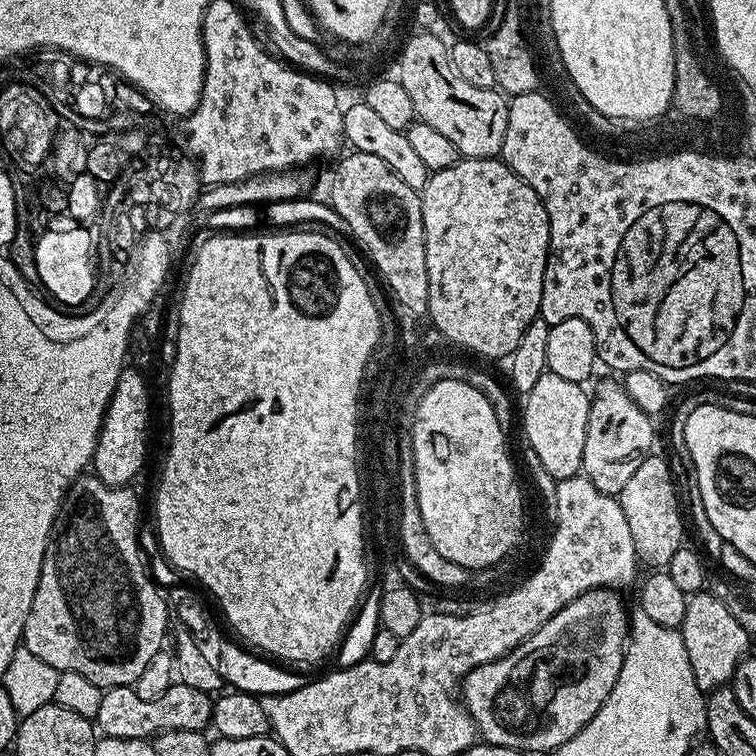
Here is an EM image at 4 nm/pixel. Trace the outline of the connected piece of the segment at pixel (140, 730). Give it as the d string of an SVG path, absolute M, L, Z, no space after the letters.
M173 682L161 696L156 696L153 700L147 700L144 696L136 693L135 687L110 688L103 693L100 705L96 708L94 724L101 737L110 740L122 740L131 742L133 740L148 740L154 738L159 732L166 730L198 730L204 732L212 723L213 697L202 690L194 690L194 686L186 686L179 682Z

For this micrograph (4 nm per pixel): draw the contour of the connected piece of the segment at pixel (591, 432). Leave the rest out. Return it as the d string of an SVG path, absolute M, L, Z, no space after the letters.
M619 379L604 380L593 391L588 405L586 422L586 446L582 446L583 475L588 477L602 494L619 497L621 490L630 482L634 470L642 466L644 457L653 451L652 443L656 440L656 428L653 417L648 416L630 398Z

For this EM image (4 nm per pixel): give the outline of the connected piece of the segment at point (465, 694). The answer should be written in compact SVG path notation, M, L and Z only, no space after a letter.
M614 588L590 590L562 606L554 618L546 621L514 650L470 670L462 685L462 703L476 723L477 733L487 743L515 748L520 754L550 754L558 746L570 742L570 738L574 738L574 734L602 710L606 698L610 698L610 690L614 690L614 684L618 682L630 635L630 608L624 605L620 596L623 595Z

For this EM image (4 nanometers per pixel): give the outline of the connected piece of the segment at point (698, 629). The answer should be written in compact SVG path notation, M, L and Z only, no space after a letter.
M708 590L689 595L686 618L681 622L678 631L682 642L686 642L686 654L694 670L694 682L698 682L701 692L705 694L725 687L736 673L736 667L750 652L750 637L746 630L738 624L725 601Z

